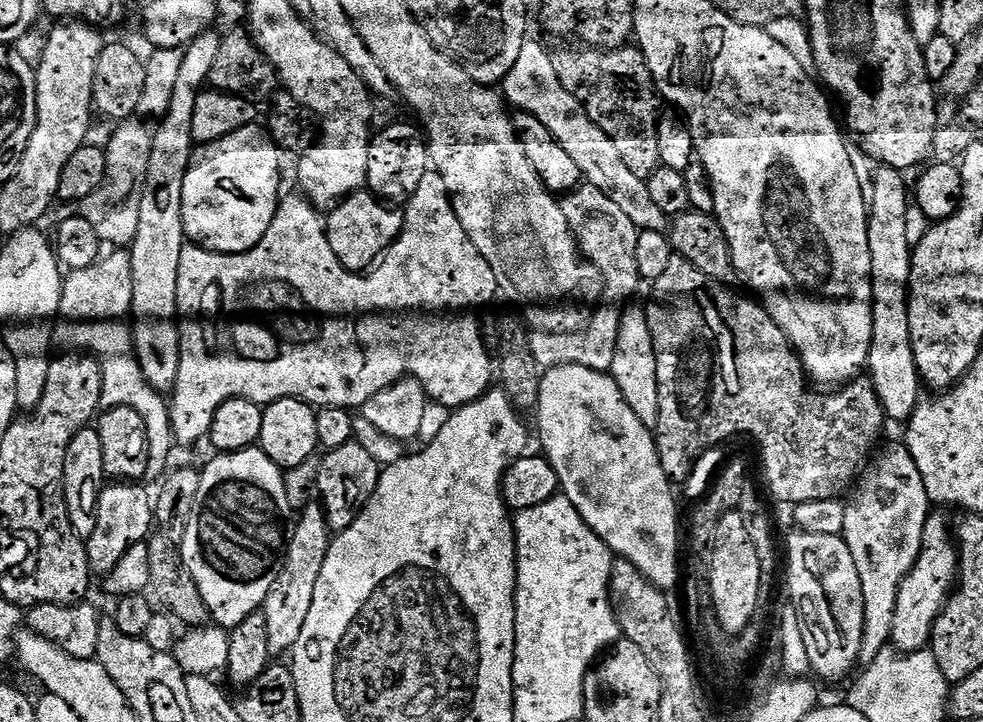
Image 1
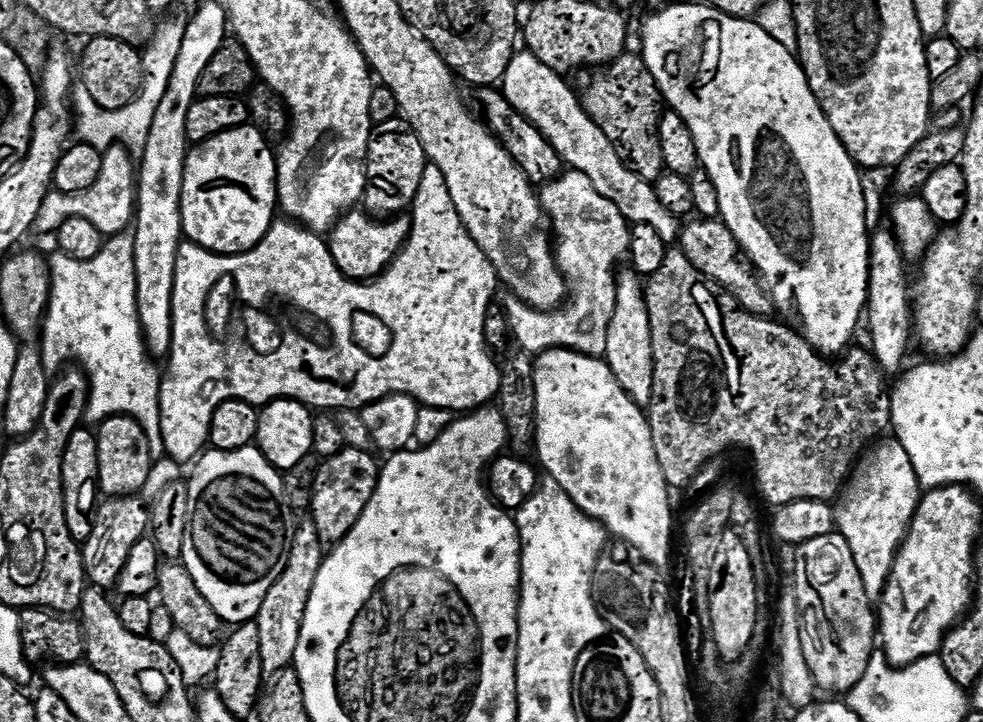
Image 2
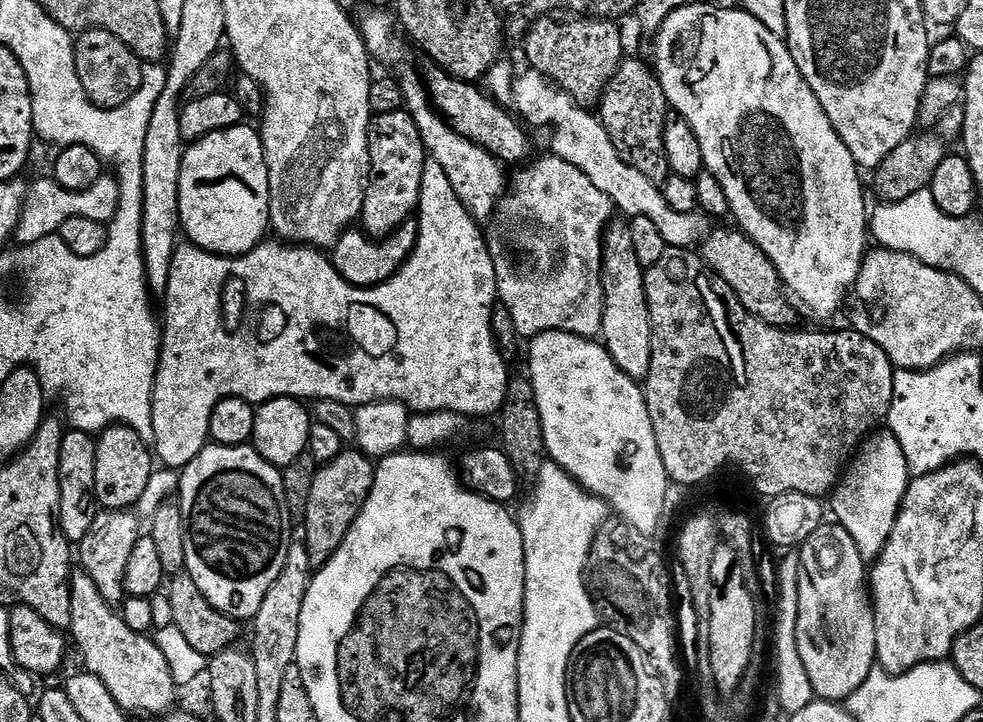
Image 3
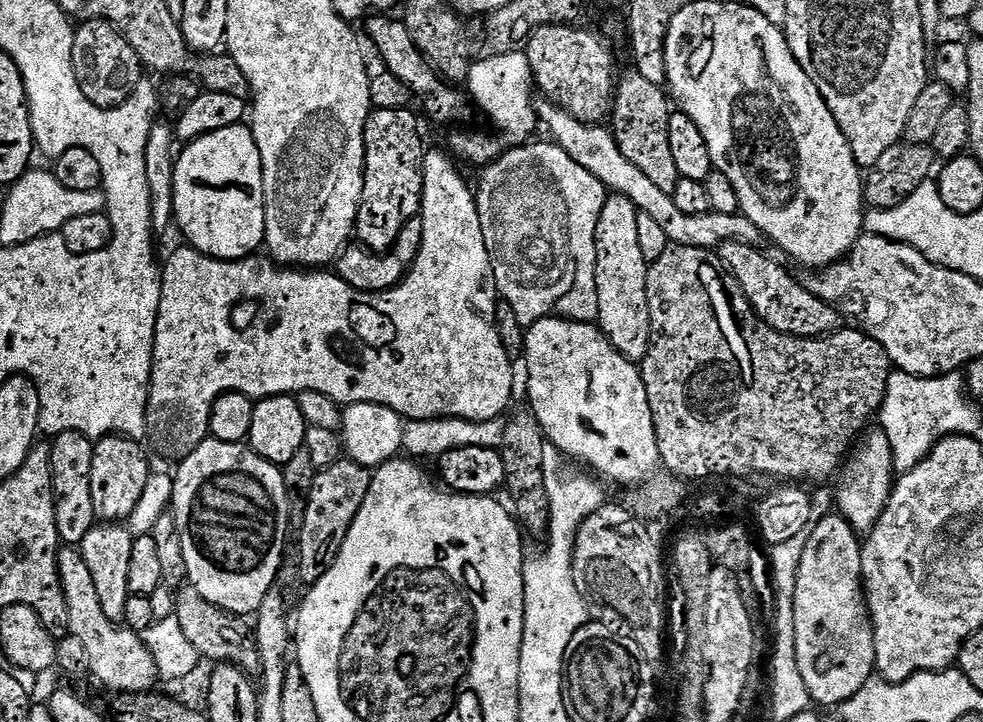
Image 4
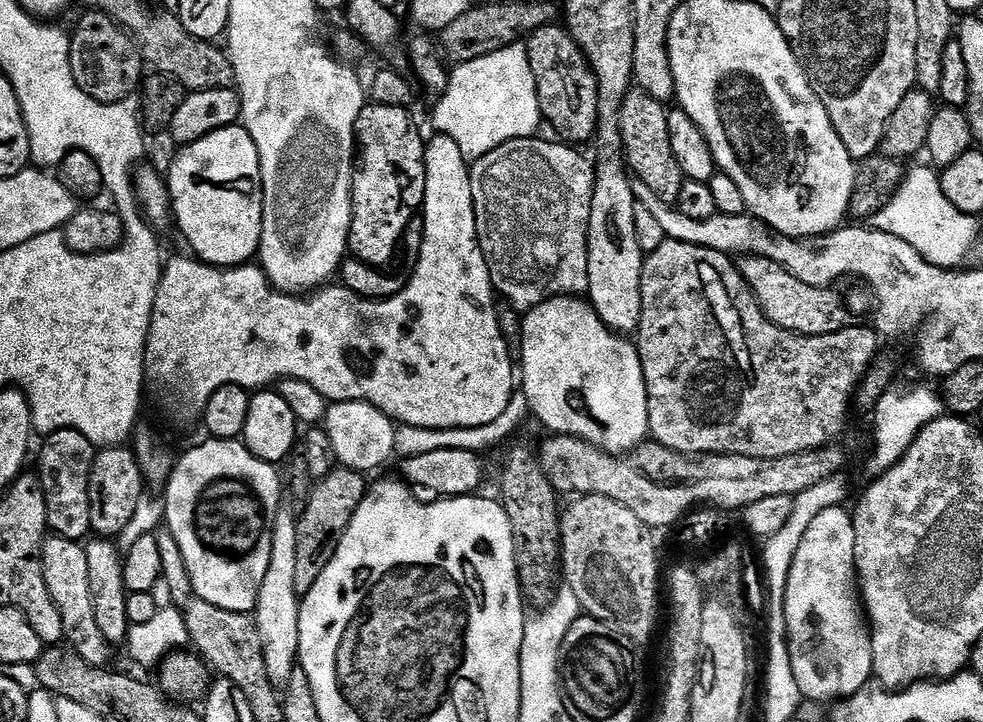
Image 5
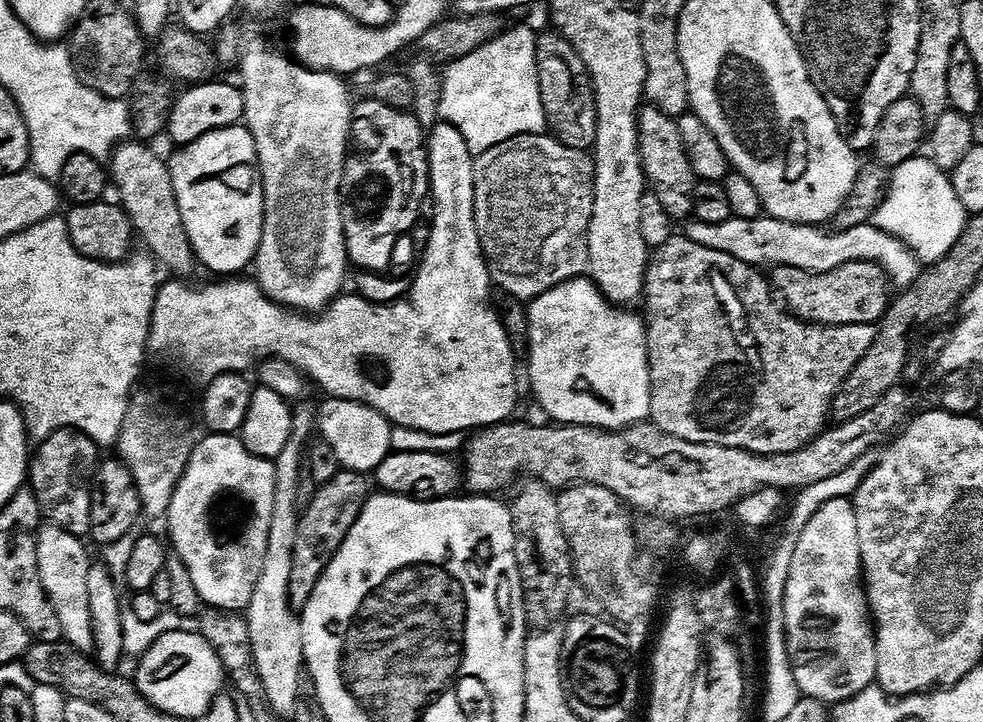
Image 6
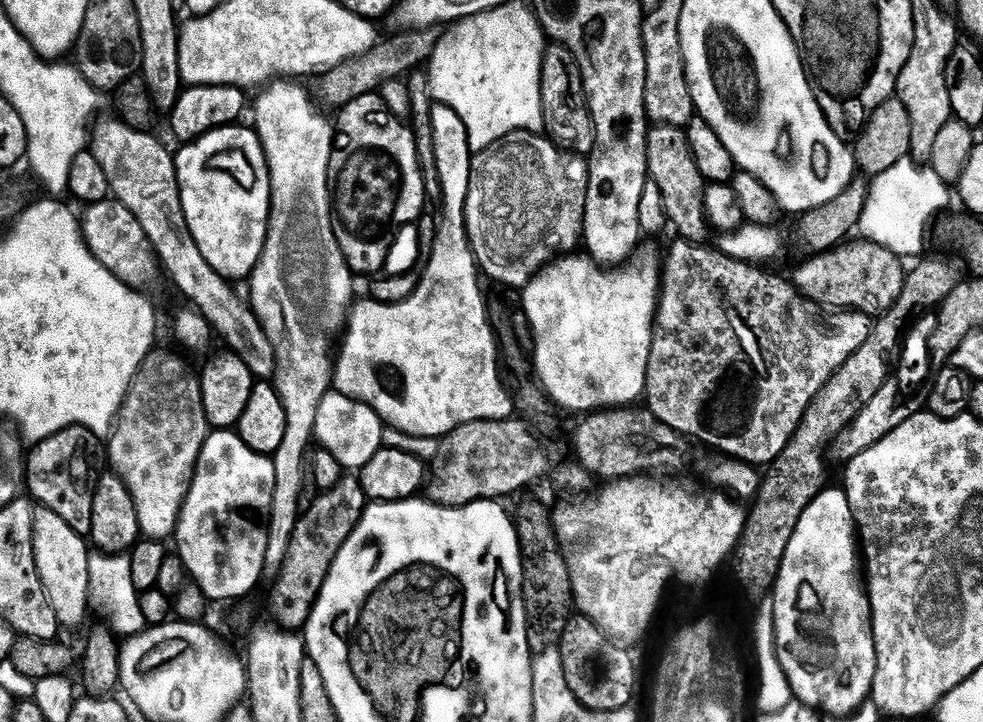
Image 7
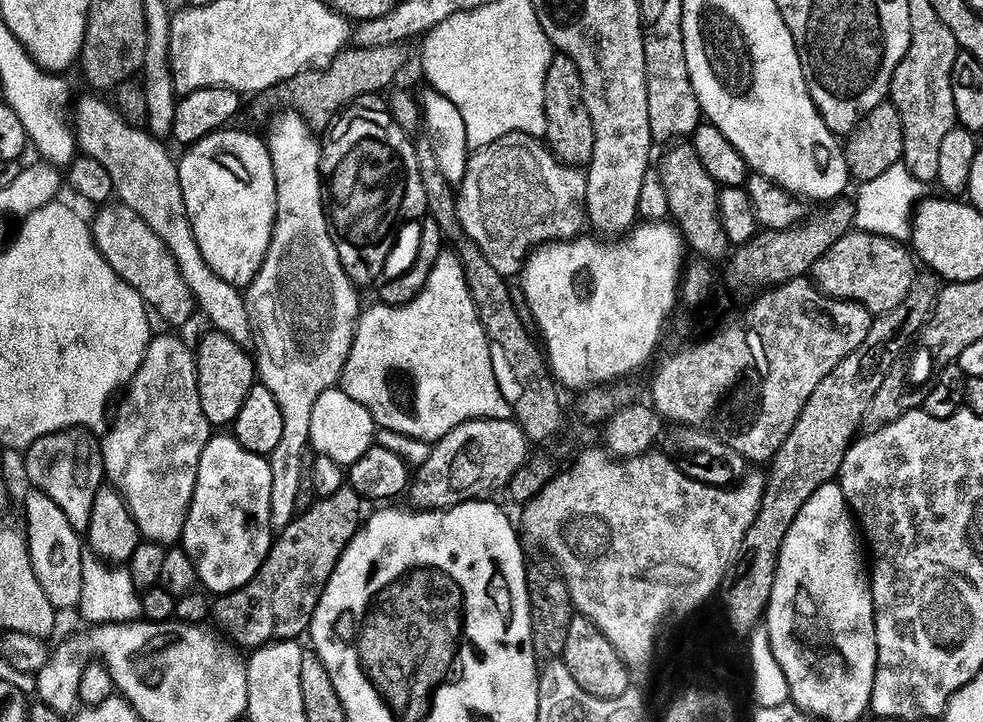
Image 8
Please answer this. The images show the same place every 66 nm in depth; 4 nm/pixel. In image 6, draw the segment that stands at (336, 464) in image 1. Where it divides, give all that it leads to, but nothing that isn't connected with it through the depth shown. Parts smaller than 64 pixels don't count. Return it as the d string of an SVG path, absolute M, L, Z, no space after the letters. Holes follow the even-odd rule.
M341 470L330 482L319 485L315 489L316 497L303 509L298 538L294 546L294 570L290 574L290 590L288 603L293 609L303 610L314 594L322 574L330 566L330 562L338 554L342 542L350 534L354 522L358 522L364 503L370 495L370 480L363 472Z

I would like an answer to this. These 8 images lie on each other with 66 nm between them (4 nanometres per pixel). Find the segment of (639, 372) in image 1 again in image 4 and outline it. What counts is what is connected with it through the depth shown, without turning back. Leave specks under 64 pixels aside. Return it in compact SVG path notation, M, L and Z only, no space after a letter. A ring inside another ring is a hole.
M615 194L609 195L608 201L602 206L602 214L598 218L598 230L596 231L596 289L598 290L598 327L601 332L603 332L605 338L612 343L614 348L618 350L619 353L627 358L627 360L632 363L641 363L646 354L648 353L648 348L650 346L650 302L646 298L646 282L648 281L648 270L650 264L644 260L641 251L641 243L638 242L638 216L639 211L630 202L630 198L625 196L617 196Z

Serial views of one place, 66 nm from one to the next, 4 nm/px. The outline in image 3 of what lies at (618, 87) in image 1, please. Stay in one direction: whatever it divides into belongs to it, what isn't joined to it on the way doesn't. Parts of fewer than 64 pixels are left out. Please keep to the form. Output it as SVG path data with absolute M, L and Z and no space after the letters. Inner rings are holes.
M625 58L618 66L598 105L598 119L610 136L610 142L614 142L614 150L618 150L624 161L638 170L638 174L661 186L670 175L664 137L669 111L670 105L660 85L660 77L649 65L647 68L642 61L632 58Z

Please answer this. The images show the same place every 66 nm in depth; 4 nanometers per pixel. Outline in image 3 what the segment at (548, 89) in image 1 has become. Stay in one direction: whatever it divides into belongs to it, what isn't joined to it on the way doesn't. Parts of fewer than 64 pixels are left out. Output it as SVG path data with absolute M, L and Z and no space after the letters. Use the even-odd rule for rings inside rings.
M523 69L517 73L512 87L512 101L517 115L533 129L550 128L552 130L551 153L577 166L598 190L612 199L613 205L625 212L628 218L641 216L650 218L658 228L669 248L695 249L700 241L712 231L714 221L704 216L703 211L694 214L678 214L666 202L661 185L650 182L643 174L638 174L634 166L630 166L614 150L614 142L610 142L603 124L587 109L573 102L564 91L545 78L540 71Z

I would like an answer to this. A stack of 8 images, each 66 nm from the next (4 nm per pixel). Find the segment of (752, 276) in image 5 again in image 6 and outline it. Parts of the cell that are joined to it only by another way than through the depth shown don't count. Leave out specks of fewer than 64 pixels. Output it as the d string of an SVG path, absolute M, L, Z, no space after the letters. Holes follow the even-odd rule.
M846 262L846 266L838 266L829 272L803 272L797 268L776 266L771 272L771 287L797 320L810 324L876 324L888 311L890 281L876 264Z

